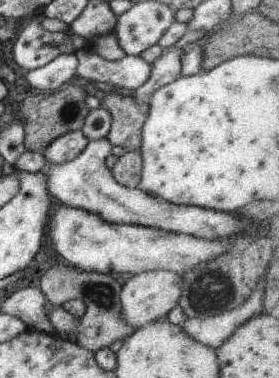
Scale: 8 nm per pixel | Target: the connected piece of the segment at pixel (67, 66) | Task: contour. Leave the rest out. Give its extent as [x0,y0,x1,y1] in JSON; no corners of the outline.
[24,54,77,91]

